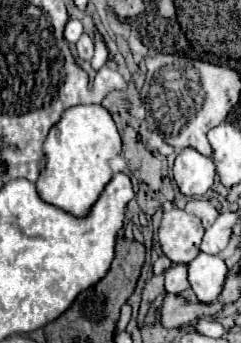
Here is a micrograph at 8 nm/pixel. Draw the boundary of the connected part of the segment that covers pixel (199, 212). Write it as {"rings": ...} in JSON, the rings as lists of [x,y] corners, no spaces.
{"rings":[[[192,198],[192,200],[186,204],[186,212],[198,216],[198,218],[202,220],[204,228],[210,228],[210,226],[214,224],[214,220],[218,218],[218,214],[220,214],[206,198],[198,198],[198,200]]]}

